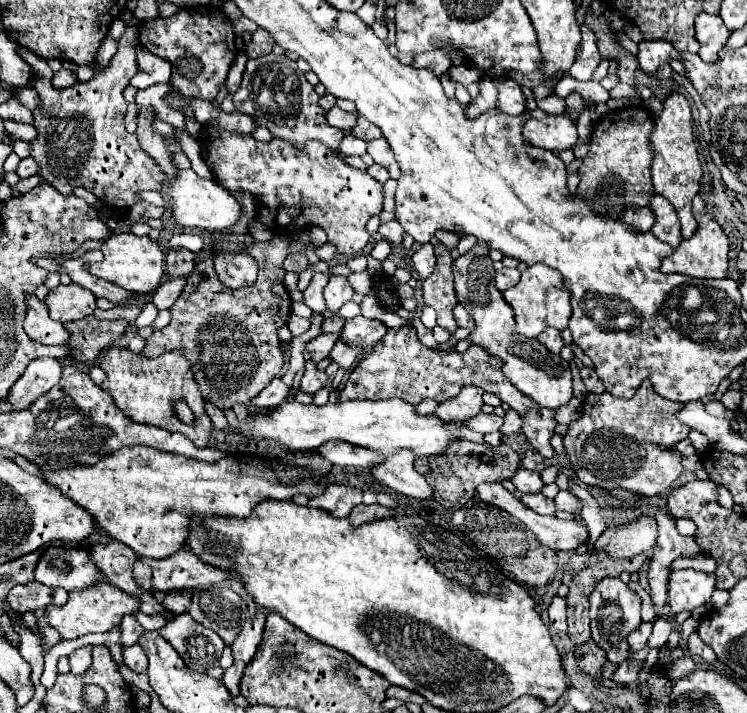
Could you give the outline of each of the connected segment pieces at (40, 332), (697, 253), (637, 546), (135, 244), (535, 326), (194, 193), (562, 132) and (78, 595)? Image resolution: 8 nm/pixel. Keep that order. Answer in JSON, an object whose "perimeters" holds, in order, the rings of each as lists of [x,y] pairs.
{"perimeters":[[[[35,294],[27,296],[27,318],[25,318],[25,332],[29,338],[33,338],[39,344],[51,346],[51,344],[67,344],[71,334],[65,330],[61,322],[55,322],[49,316],[49,308],[45,302],[37,300]]],[[[699,196],[693,198],[693,214],[699,222],[695,234],[689,240],[681,240],[681,244],[673,250],[671,256],[663,258],[661,272],[665,274],[685,274],[691,278],[727,278],[727,252],[729,252],[729,240],[721,226],[713,220],[713,216],[707,212],[703,200]]],[[[649,516],[627,522],[625,526],[609,526],[599,540],[597,548],[603,548],[611,558],[631,558],[639,552],[651,550],[657,542],[657,522]]],[[[119,232],[103,242],[101,252],[105,256],[103,262],[91,264],[91,274],[95,274],[97,278],[119,284],[121,288],[127,288],[129,292],[135,292],[135,294],[149,294],[161,284],[161,278],[165,274],[163,252],[159,244],[151,240],[149,236],[135,236],[131,232]]],[[[533,264],[525,272],[521,272],[521,280],[517,286],[503,292],[505,302],[513,308],[515,314],[515,332],[523,334],[527,338],[537,338],[543,328],[557,328],[565,330],[567,322],[571,318],[571,304],[567,292],[561,288],[561,276],[553,268],[547,268],[543,264]]],[[[191,168],[189,170],[177,170],[173,178],[167,178],[167,198],[171,200],[171,216],[173,222],[179,226],[189,226],[189,228],[205,228],[211,232],[221,232],[225,228],[231,228],[233,224],[239,222],[239,212],[241,204],[215,180],[205,180],[199,178]]],[[[545,116],[543,120],[531,118],[523,126],[523,138],[531,146],[541,146],[547,150],[573,148],[577,142],[575,122],[567,116]]],[[[99,584],[99,588],[85,588],[83,592],[71,592],[69,600],[63,608],[47,608],[45,620],[51,628],[55,628],[61,636],[61,640],[77,640],[85,634],[111,630],[115,624],[121,622],[121,618],[129,612],[135,612],[139,608],[139,598],[127,596],[123,590],[111,586],[111,584]]]]}

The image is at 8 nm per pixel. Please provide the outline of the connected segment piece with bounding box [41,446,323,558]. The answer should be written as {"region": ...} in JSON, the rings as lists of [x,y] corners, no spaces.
{"region":[[[123,446],[117,452],[111,452],[99,460],[99,464],[93,466],[73,466],[67,468],[67,472],[55,472],[49,468],[41,468],[45,474],[45,482],[59,488],[65,496],[69,496],[73,502],[83,506],[89,514],[95,516],[97,524],[113,538],[129,548],[135,550],[137,556],[149,556],[149,558],[163,558],[171,556],[177,550],[183,548],[187,528],[189,528],[189,516],[239,516],[245,518],[251,514],[253,506],[261,500],[273,498],[273,500],[291,500],[295,494],[309,494],[317,496],[323,492],[321,486],[315,484],[315,480],[305,480],[305,484],[283,484],[275,480],[273,472],[269,468],[249,468],[239,466],[233,458],[219,460],[215,464],[193,460],[179,454],[161,452],[157,448],[149,446]]]}

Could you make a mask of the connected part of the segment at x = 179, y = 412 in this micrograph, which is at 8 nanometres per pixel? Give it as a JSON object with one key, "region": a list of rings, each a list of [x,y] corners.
{"region":[[[181,398],[181,400],[175,400],[175,404],[173,404],[173,412],[175,412],[175,416],[183,422],[183,424],[187,424],[187,426],[195,426],[195,416],[193,416],[193,412],[189,410],[189,406],[187,406],[187,402]]]}

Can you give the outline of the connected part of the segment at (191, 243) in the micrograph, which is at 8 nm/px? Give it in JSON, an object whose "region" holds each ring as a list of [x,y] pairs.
{"region":[[[173,234],[173,238],[169,240],[171,248],[189,248],[191,252],[199,252],[203,244],[203,236],[199,234]]]}

